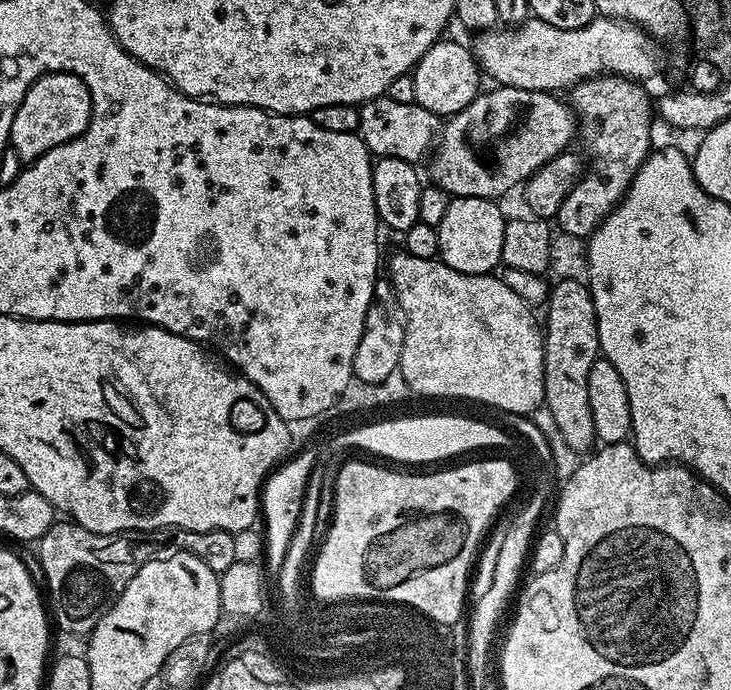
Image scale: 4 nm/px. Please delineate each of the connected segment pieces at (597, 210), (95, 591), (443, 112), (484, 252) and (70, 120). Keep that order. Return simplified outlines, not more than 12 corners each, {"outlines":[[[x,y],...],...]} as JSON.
{"outlines":[[[609,74],[570,89],[590,160],[558,206],[591,236],[653,147],[654,100]],[[71,522],[38,548],[64,632],[90,634],[130,586],[123,535]],[[441,38],[410,73],[415,104],[441,118],[482,91],[467,43]],[[458,196],[435,228],[439,259],[462,274],[501,267],[506,214]],[[69,72],[26,90],[9,147],[29,164],[81,136],[90,90]]]}

